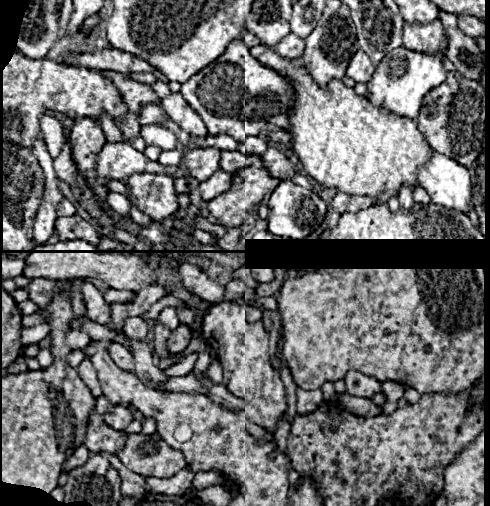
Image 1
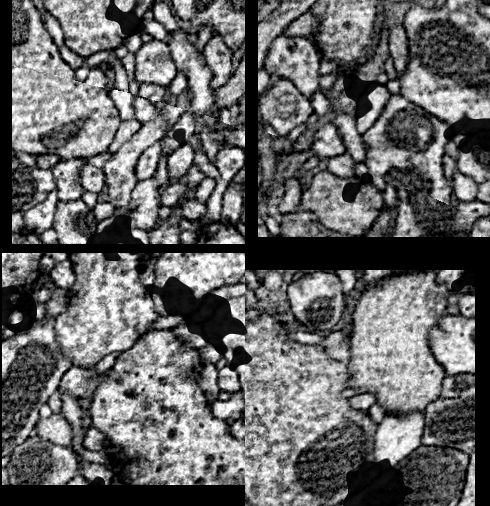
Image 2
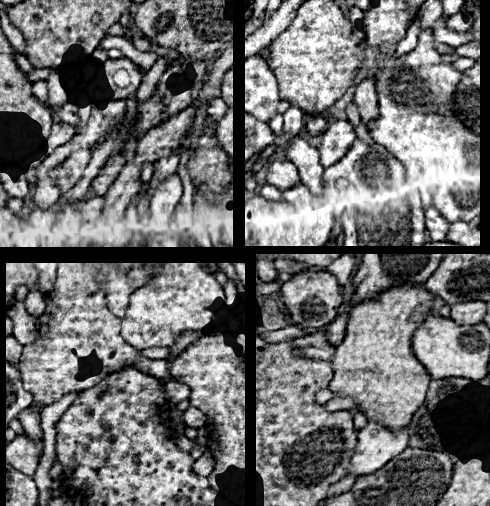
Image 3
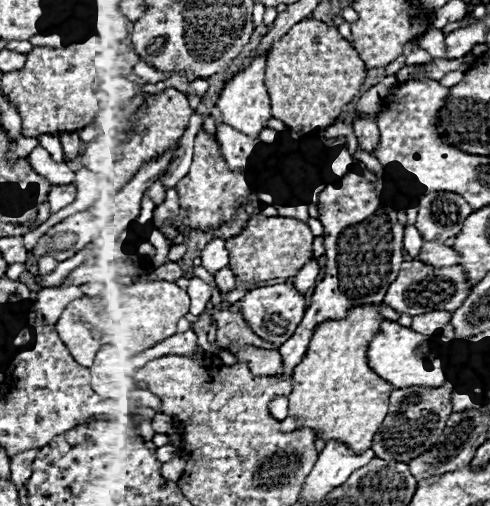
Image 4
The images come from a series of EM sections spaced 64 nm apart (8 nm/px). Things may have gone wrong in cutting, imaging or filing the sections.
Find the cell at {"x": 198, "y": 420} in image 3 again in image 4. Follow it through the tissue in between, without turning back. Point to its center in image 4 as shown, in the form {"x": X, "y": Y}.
{"x": 162, "y": 422}

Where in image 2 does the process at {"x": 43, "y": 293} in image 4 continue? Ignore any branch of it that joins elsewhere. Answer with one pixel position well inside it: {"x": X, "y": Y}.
{"x": 143, "y": 206}

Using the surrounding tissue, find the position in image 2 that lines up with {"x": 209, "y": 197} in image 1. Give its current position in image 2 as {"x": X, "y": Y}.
{"x": 330, "y": 169}

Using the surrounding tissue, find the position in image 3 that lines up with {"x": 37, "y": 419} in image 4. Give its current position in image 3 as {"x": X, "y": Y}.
{"x": 69, "y": 368}

